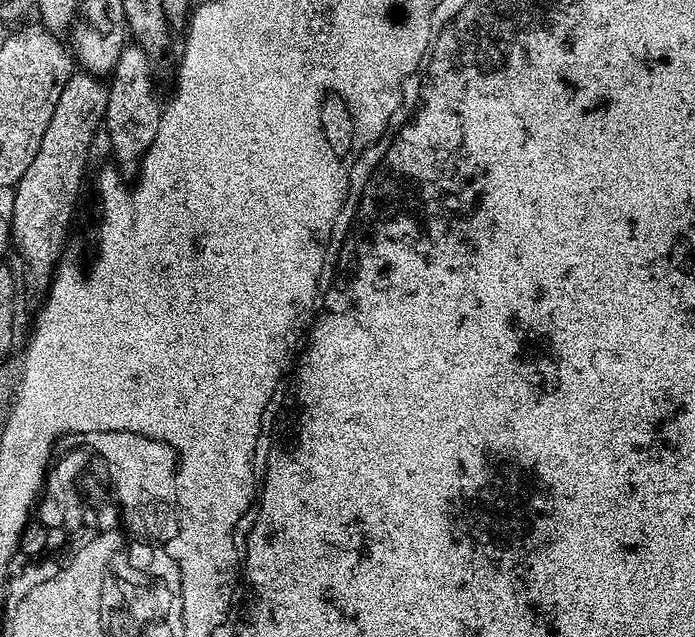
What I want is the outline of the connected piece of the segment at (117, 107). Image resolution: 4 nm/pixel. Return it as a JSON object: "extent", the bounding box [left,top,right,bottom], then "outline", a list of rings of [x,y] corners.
{"extent":[102,46,162,174],"outline":[[[124,46],[110,73],[102,128],[105,133],[108,131],[108,140],[112,143],[113,154],[116,155],[115,163],[124,174],[135,173],[139,169],[144,152],[150,148],[150,142],[154,142],[154,134],[158,134],[162,100],[160,104],[159,98],[156,97],[152,64],[153,61],[140,47]]]}

